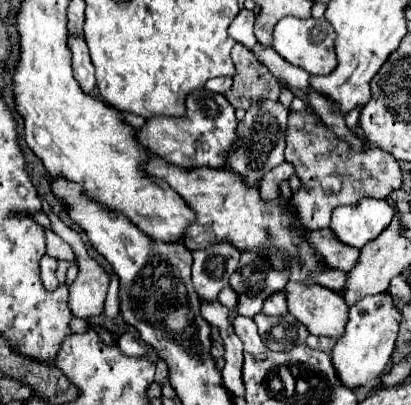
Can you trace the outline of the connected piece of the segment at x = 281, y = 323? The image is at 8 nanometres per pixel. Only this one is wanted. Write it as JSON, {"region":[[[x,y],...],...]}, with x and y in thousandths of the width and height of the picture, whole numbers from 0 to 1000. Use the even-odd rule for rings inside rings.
{"region":[[[703,770],[684,780],[625,775],[620,800],[630,805],[630,820],[659,864],[708,864],[723,849],[742,849],[752,830],[747,810]]]}

